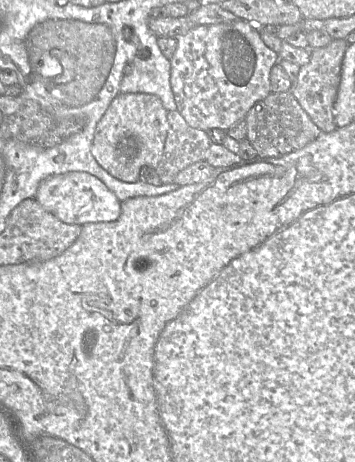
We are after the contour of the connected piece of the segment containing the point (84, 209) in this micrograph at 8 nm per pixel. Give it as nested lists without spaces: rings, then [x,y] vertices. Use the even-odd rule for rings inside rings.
[[[73,171],[46,178],[38,187],[35,199],[48,212],[66,224],[83,226],[88,223],[116,221],[121,215],[121,202],[94,175]]]

